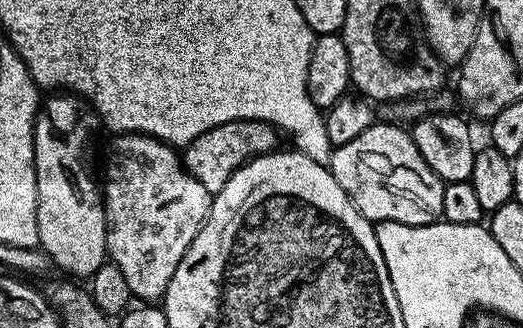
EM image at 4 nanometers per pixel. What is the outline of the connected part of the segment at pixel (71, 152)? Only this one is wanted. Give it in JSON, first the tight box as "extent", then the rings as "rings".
{"extent":[33,94,108,278],"rings":[[[52,94],[52,96],[43,101],[36,116],[36,125],[33,128],[33,146],[34,146],[34,170],[36,171],[36,221],[38,222],[39,247],[43,249],[45,255],[49,257],[51,263],[56,268],[60,267],[61,273],[67,274],[72,278],[84,276],[90,278],[106,263],[108,247],[106,246],[106,214],[104,213],[104,198],[102,188],[99,183],[92,181],[92,176],[88,173],[88,168],[84,163],[88,160],[88,139],[92,136],[92,131],[98,128],[98,117],[79,96],[75,94]]]}

